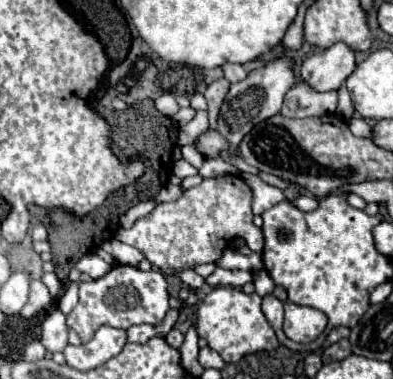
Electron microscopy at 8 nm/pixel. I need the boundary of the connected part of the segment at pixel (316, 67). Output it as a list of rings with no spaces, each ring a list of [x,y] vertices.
[[[335,43],[303,61],[301,77],[317,91],[331,91],[339,89],[353,69],[355,51],[345,43]]]

